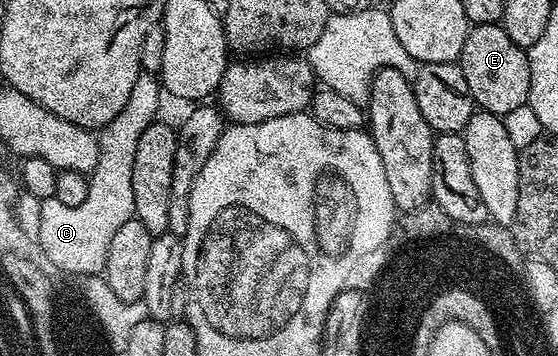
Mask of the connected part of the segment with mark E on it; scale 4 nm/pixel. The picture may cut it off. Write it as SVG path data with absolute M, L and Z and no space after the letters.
M501 24L473 26L468 39L464 39L460 64L468 91L472 91L472 99L481 112L505 115L529 102L530 58L527 50L508 39Z

